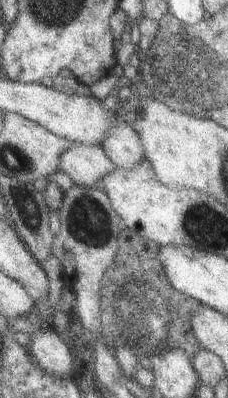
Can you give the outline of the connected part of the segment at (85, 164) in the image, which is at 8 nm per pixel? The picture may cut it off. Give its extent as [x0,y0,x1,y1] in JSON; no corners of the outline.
[58,142,116,188]

